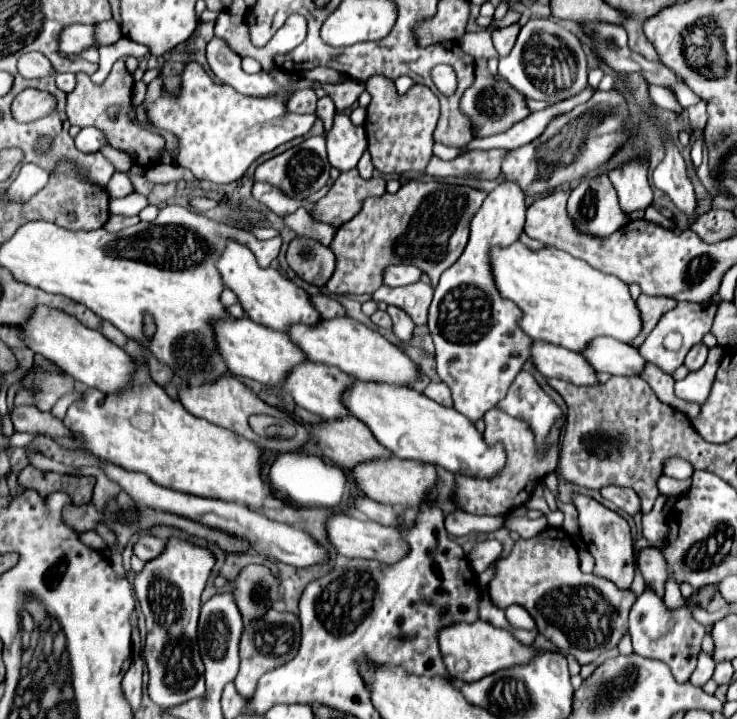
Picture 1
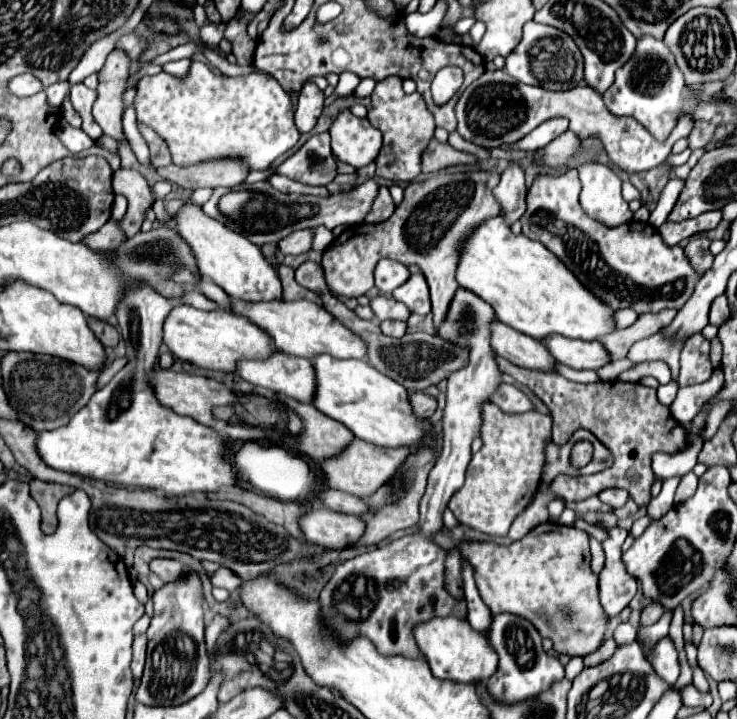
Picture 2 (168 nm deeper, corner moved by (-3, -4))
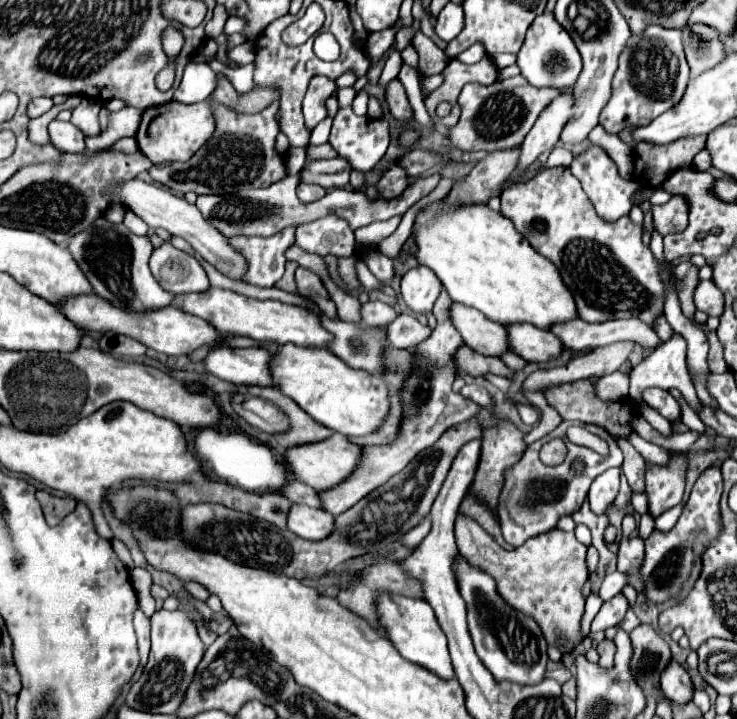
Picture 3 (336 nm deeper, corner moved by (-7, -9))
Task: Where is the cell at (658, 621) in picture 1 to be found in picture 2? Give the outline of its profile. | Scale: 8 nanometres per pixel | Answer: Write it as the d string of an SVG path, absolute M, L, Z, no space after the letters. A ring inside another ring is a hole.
M669 637L661 639L653 651L649 653L649 663L657 671L657 675L663 677L667 683L675 683L679 677L679 661L677 661L677 649Z

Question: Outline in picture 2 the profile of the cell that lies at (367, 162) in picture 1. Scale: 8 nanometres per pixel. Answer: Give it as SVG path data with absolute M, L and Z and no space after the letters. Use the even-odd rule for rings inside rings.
M373 179L353 187L351 191L329 193L327 197L313 197L313 195L301 195L301 193L281 193L277 189L271 187L269 181L257 181L257 183L241 183L237 187L233 187L233 191L247 191L251 193L251 199L243 205L243 211L239 217L229 217L223 215L217 207L219 199L225 195L225 187L215 187L213 195L209 197L209 201L203 205L203 211L229 225L231 231L239 231L241 235L245 235L251 243L255 245L263 245L263 243L277 243L283 239L283 235L289 235L295 229L305 229L305 227L317 227L317 225L325 225L327 229L335 229L339 225L357 225L363 223L371 203L375 201L375 195L379 191L377 183Z

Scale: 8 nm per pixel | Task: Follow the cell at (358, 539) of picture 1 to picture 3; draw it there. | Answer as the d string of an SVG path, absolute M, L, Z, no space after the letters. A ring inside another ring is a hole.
M293 504L289 510L287 526L293 534L305 540L325 540L335 532L335 516L321 508Z

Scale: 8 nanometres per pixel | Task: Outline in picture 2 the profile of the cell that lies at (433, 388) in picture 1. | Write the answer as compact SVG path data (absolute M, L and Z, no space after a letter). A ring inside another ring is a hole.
M411 393L409 399L411 399L411 405L413 405L413 409L417 411L419 419L431 417L433 411L435 411L435 407L437 407L437 401L435 401L433 397L425 395L425 393Z

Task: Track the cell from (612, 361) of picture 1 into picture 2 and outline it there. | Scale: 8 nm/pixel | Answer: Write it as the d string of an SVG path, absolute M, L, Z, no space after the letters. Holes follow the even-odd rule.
M547 335L547 339L541 339L541 343L547 347L549 355L573 369L599 369L607 359L607 351L597 341L575 341L565 339L563 335Z

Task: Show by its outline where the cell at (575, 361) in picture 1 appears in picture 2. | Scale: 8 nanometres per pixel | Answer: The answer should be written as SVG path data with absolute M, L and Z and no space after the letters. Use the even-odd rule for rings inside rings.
M499 321L491 323L491 347L499 357L511 361L517 367L553 371L553 365L557 363L555 359L551 359L543 343L531 339L529 335L513 331Z

